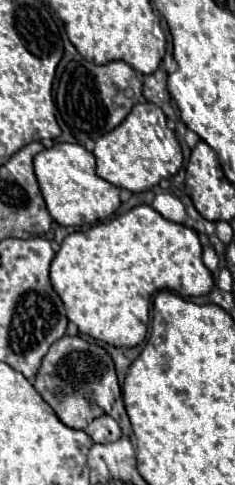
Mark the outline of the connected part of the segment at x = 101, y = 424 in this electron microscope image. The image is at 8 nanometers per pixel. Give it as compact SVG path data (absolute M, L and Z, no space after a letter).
M100 416L100 418L92 420L92 422L84 428L84 432L86 432L94 442L114 442L114 440L118 440L118 438L122 436L120 426L118 426L116 420L110 418L110 416Z

